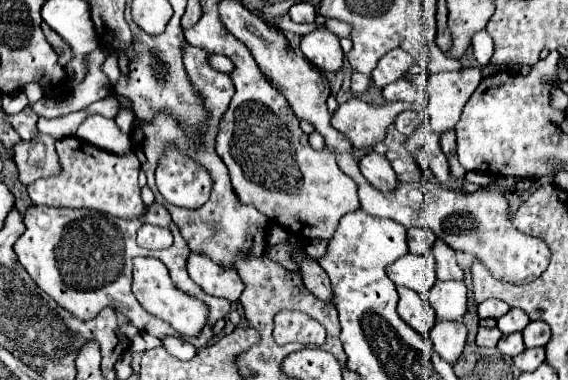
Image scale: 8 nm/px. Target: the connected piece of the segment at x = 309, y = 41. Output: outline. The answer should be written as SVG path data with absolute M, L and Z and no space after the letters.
M317 28L301 38L301 52L323 72L337 72L343 66L339 36L327 28Z

